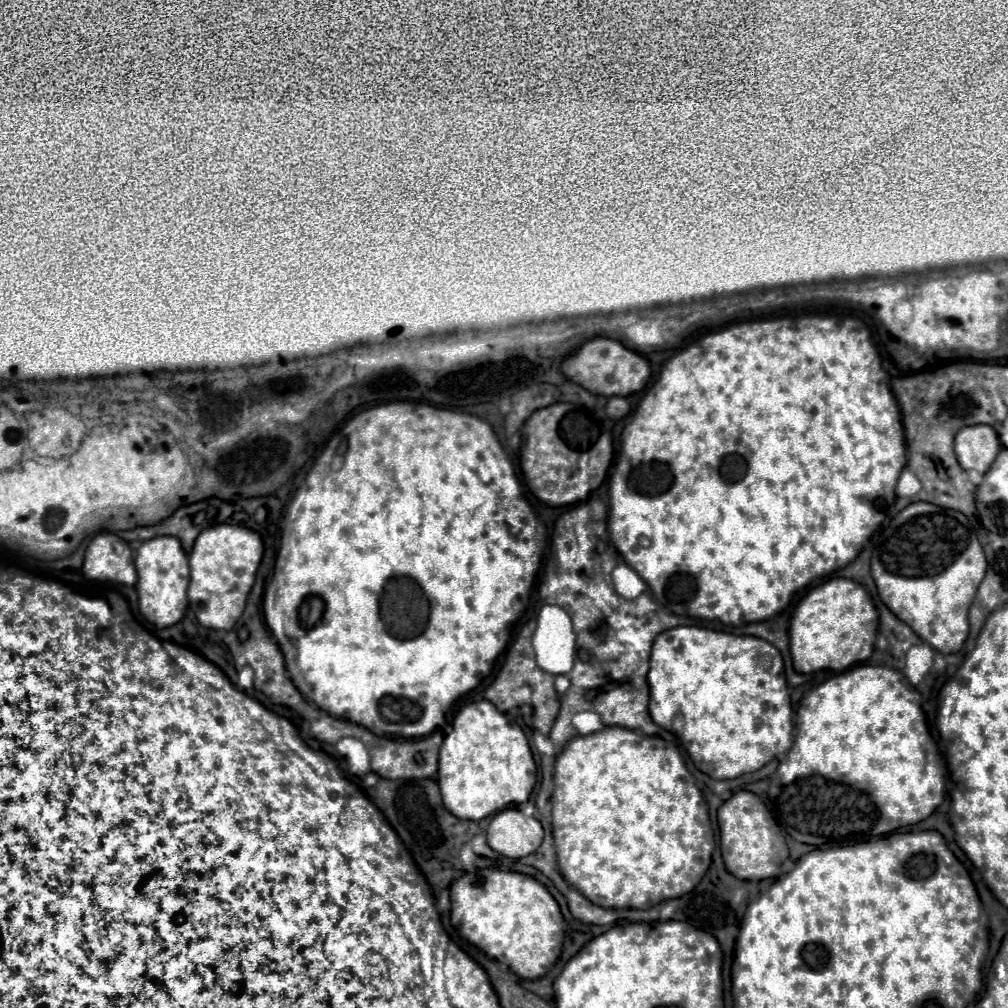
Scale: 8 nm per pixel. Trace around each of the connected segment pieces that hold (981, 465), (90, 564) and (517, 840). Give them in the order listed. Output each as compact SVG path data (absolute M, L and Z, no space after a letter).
M990 425L964 427L954 439L954 451L958 463L964 469L976 469L980 473L988 471L988 465L996 459L1002 445L998 433Z
M100 533L86 549L82 573L92 581L136 585L136 567L132 565L132 557L132 549L124 539L114 533Z
M504 809L496 813L486 829L488 845L510 859L534 853L544 837L544 829L536 817L526 817L518 809Z

